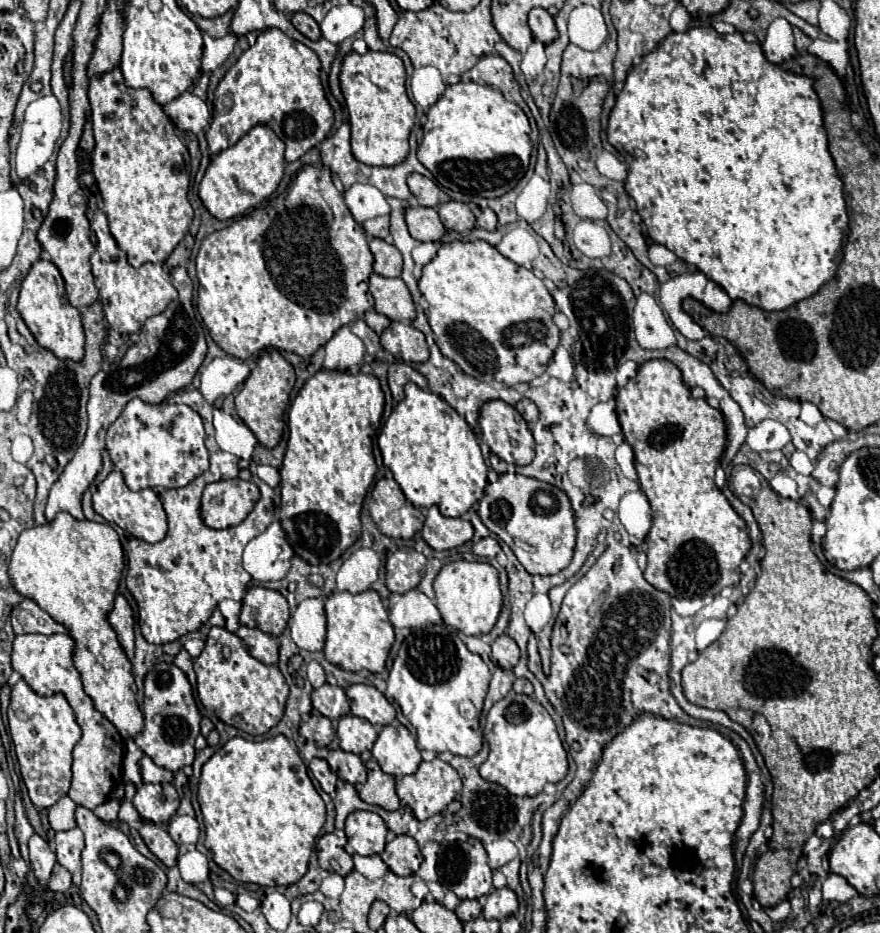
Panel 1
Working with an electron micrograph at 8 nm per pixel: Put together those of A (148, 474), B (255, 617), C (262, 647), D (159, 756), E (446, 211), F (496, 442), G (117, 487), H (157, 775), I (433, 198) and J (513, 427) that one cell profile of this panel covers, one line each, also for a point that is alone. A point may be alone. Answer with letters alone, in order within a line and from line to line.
A
B
C
D
E
F J
G
H
I

